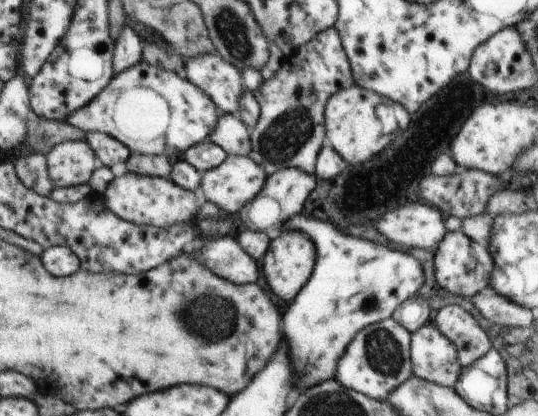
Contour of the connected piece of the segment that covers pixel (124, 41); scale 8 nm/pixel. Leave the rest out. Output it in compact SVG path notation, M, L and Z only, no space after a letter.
M124 25L117 36L114 53L114 70L119 72L143 60L142 38L128 25Z

